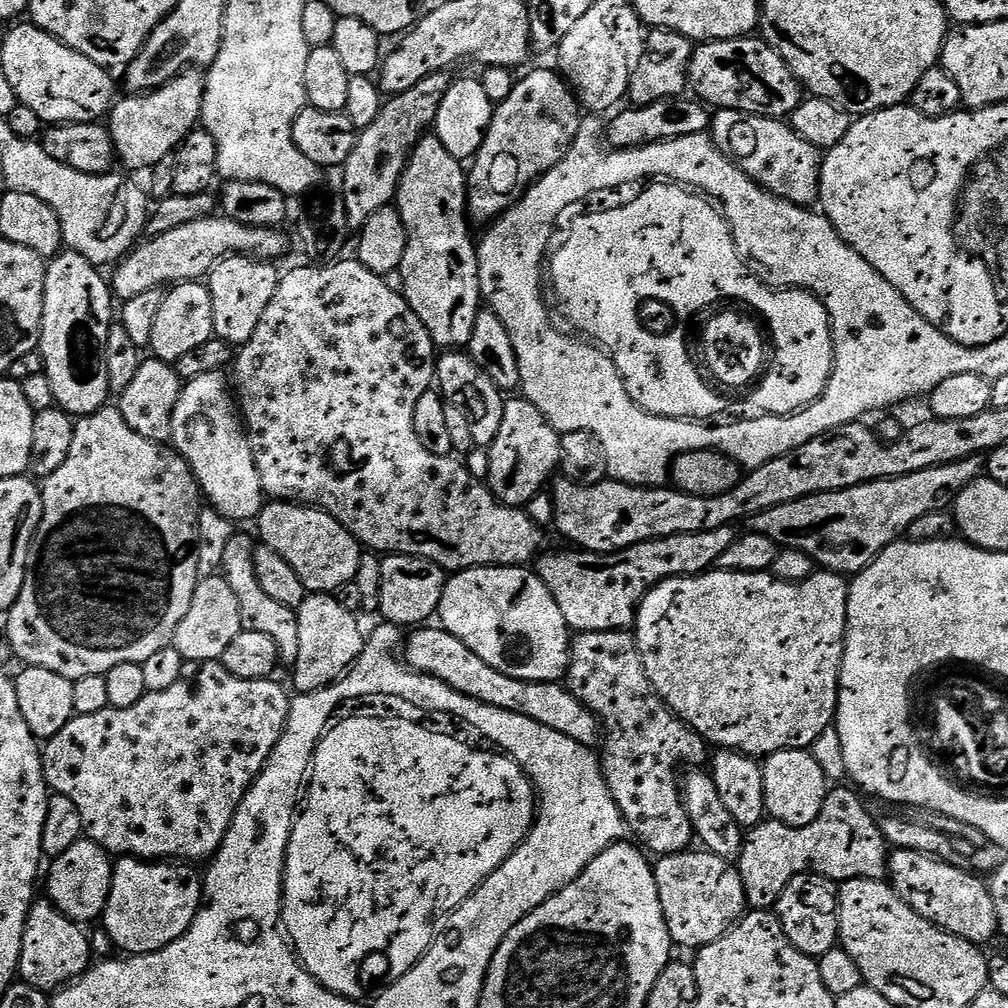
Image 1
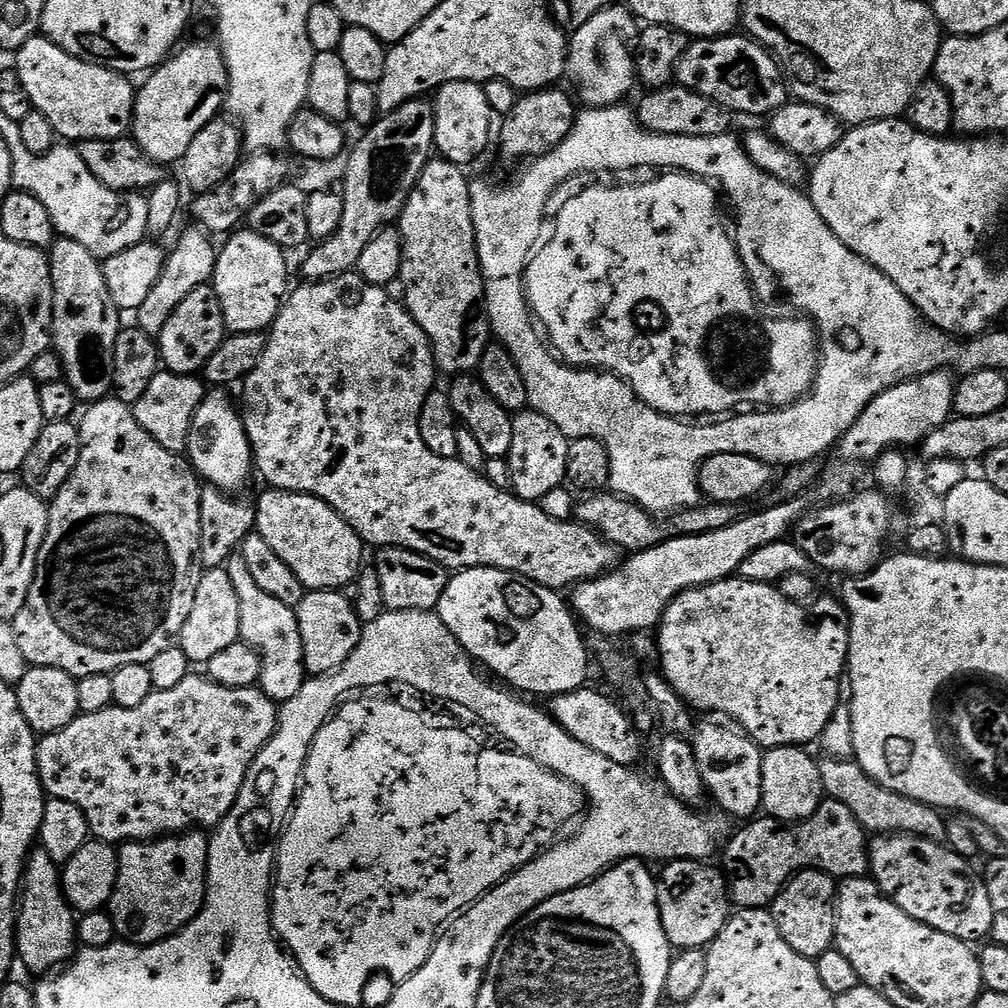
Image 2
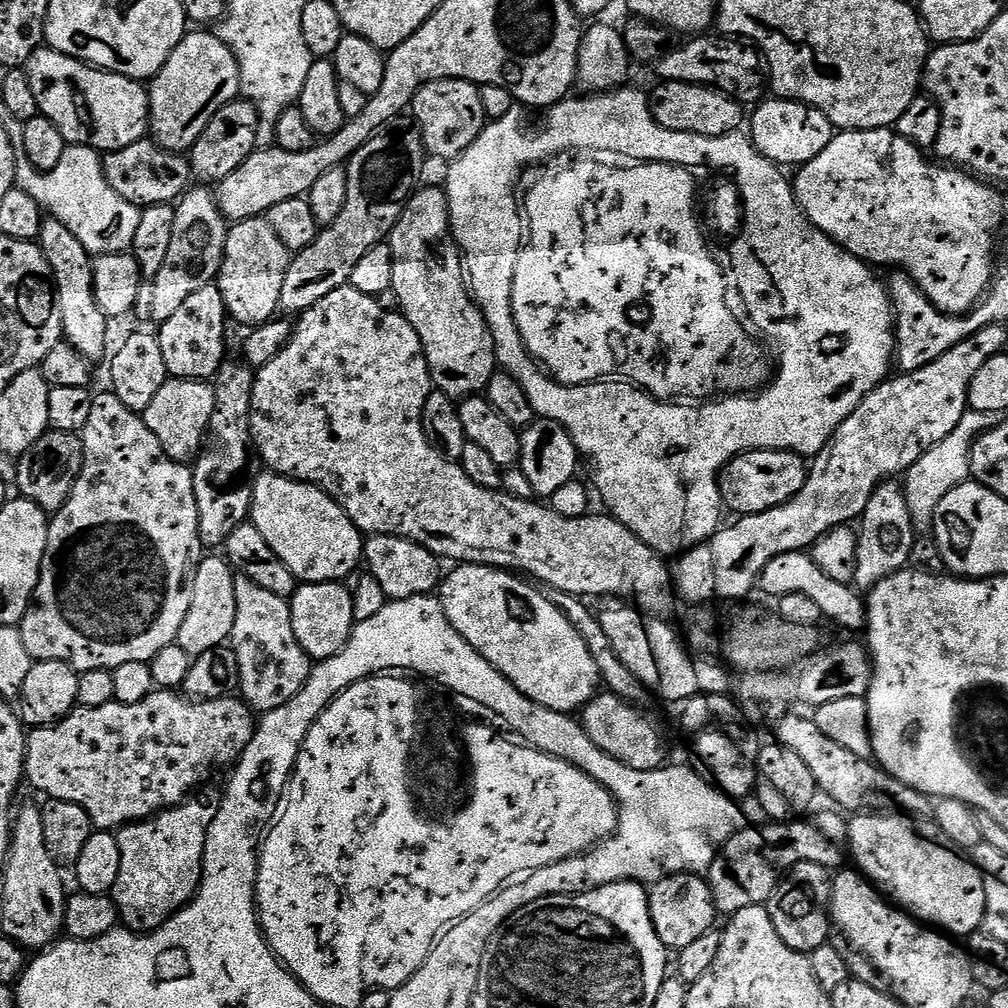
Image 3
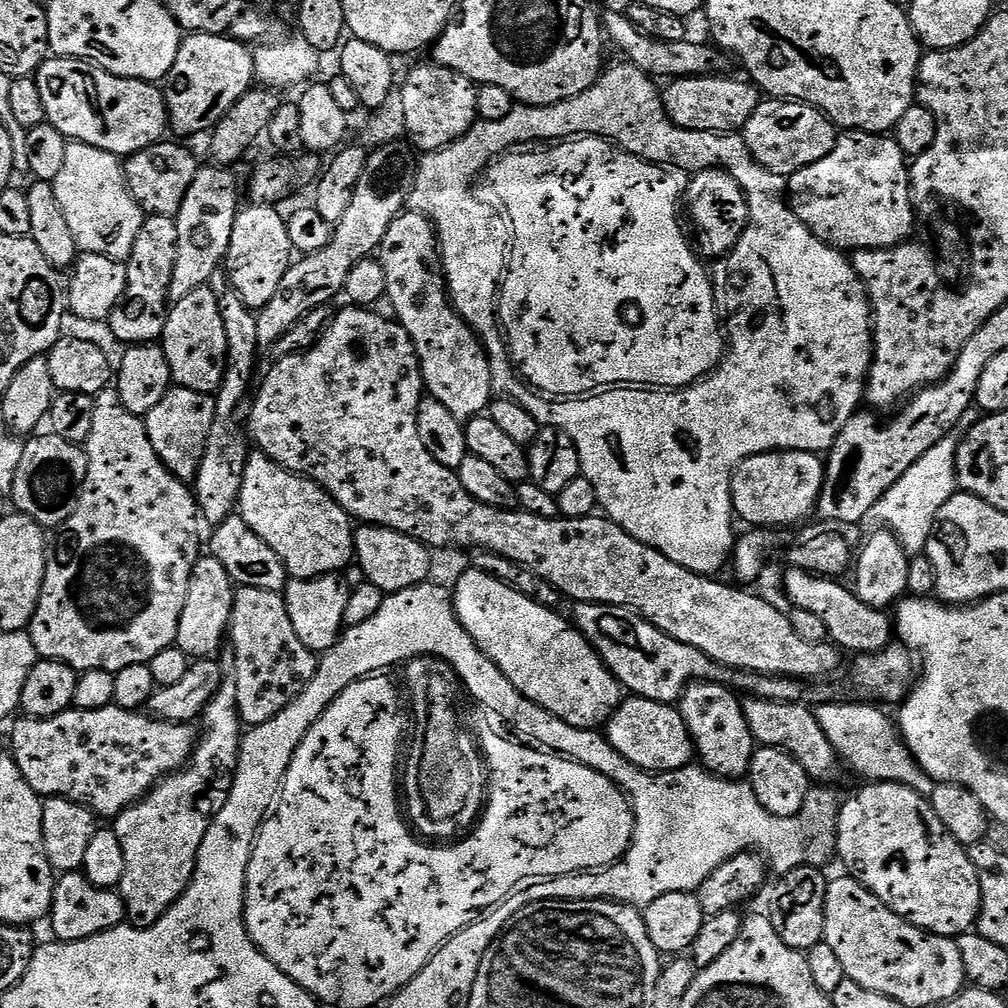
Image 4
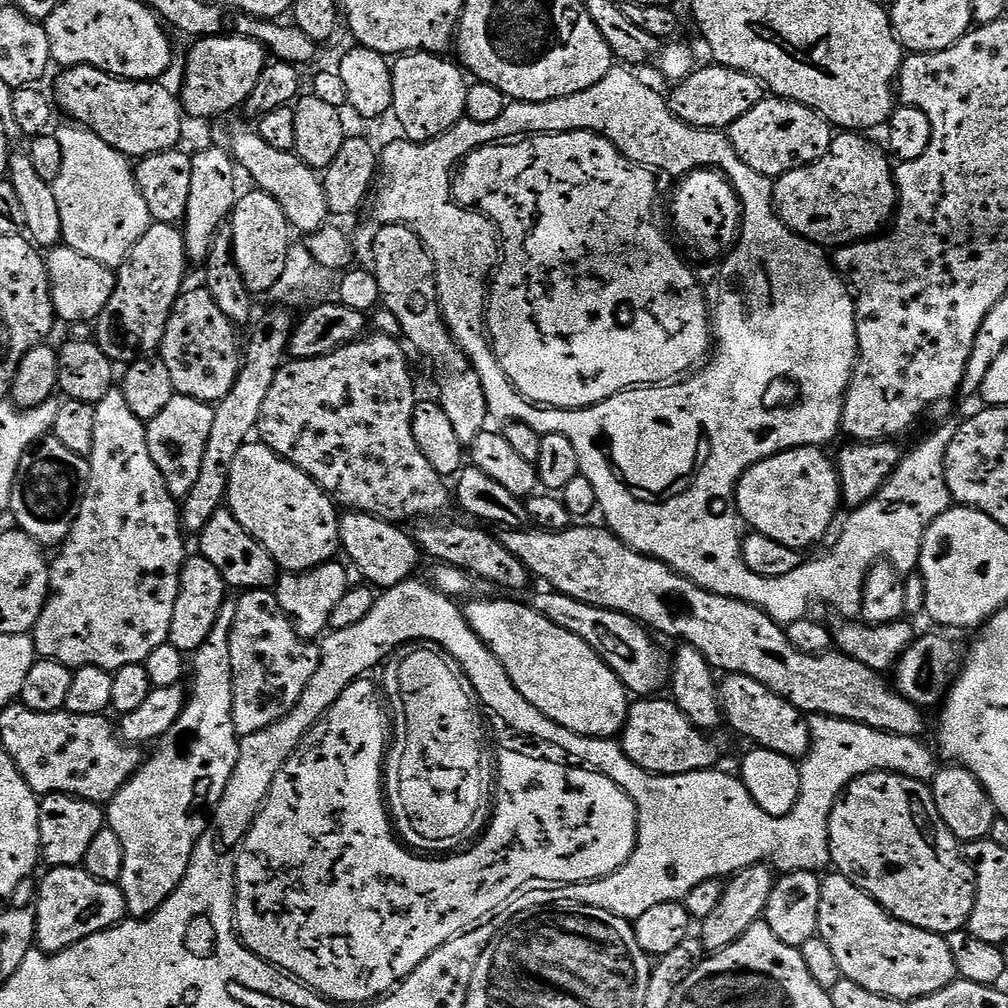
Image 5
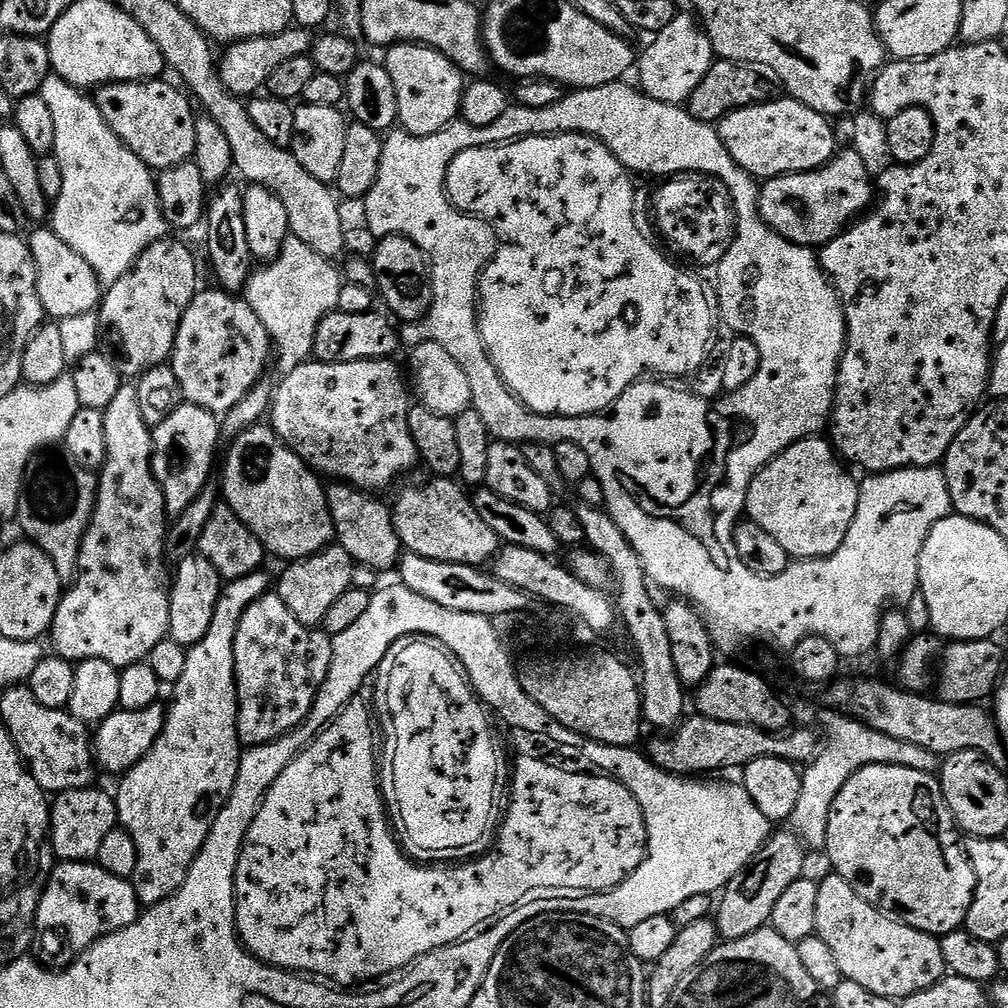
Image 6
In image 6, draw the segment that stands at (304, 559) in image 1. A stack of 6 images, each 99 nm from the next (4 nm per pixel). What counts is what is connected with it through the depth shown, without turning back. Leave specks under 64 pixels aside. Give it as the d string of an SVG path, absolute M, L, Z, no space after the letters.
M261 422L250 430L243 432L237 440L227 445L228 457L223 457L224 484L222 483L222 496L250 526L254 535L262 541L265 549L276 556L281 556L284 562L301 560L307 556L313 556L329 547L336 540L336 527L332 524L332 512L328 508L328 494L321 477L313 472L308 465L298 458L285 444L280 441L278 434L267 423Z

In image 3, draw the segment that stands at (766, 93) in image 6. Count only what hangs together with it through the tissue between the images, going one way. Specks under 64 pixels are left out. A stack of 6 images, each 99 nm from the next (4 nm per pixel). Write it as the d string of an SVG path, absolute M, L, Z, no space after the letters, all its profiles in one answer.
M666 80L657 83L656 89L648 92L650 117L658 126L666 130L678 130L682 134L702 134L706 138L725 136L737 131L740 123L745 123L746 108L733 96L708 88L705 84L687 84Z

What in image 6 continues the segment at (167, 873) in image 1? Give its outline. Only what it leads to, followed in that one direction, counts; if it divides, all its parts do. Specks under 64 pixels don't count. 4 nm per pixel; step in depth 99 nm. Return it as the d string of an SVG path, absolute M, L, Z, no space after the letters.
M267 571L246 574L246 578L229 580L223 585L218 606L214 610L214 622L206 630L206 638L188 649L186 667L182 678L171 689L173 704L167 705L168 717L164 723L164 733L154 742L154 746L123 777L120 789L115 789L116 814L119 827L128 831L138 849L138 866L134 866L131 876L134 894L141 905L151 906L168 900L186 882L194 858L214 826L216 813L228 801L238 778L242 745L236 732L236 663L234 662L234 638L238 638L238 622L242 614L258 598L269 595Z

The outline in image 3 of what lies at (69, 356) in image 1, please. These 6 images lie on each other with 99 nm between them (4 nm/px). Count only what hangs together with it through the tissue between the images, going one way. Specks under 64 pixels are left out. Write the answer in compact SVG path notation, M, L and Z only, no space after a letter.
M51 218L45 219L38 243L44 252L46 262L50 262L56 279L58 310L62 310L64 340L70 346L74 346L74 350L78 350L82 359L97 362L96 360L103 358L104 351L106 351L105 356L109 351L108 324L110 320L98 306L93 292L93 257L86 250L86 246L82 246L82 242L78 242L78 238L70 234L66 226L62 226L62 222Z

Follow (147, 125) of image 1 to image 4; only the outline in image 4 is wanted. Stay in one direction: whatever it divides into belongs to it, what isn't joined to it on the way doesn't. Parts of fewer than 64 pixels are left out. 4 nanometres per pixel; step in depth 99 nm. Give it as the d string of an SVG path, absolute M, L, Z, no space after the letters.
M201 32L185 35L180 41L178 58L174 58L174 66L162 81L171 131L180 136L207 133L231 110L238 98L252 89L255 80L254 52L247 43Z

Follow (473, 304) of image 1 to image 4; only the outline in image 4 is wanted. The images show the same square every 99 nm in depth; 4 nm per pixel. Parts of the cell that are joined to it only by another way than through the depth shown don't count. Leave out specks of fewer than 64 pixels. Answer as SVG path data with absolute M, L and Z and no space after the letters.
M411 210L401 212L390 226L390 230L386 230L386 238L382 238L378 259L380 265L386 270L387 294L390 295L397 310L396 320L406 330L406 334L410 334L414 342L414 350L416 357L420 360L420 373L424 379L427 395L431 399L442 402L442 406L446 406L446 410L450 410L450 414L454 414L454 418L462 422L485 415L488 405L494 399L488 352L472 327L452 307L448 285L444 278L440 242L431 220L420 212Z

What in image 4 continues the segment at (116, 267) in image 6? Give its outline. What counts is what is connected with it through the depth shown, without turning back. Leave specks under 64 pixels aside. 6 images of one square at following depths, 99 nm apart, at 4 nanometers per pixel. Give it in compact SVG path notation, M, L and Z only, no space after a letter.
M69 143L66 163L54 187L58 194L58 206L62 206L62 214L66 214L66 223L74 234L77 249L81 253L93 252L111 260L127 261L146 213L130 194L128 183L124 180L121 157L94 146Z

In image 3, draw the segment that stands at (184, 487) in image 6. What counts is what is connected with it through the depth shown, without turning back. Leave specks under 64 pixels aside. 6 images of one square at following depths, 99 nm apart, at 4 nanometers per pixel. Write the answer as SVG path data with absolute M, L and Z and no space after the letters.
M170 378L151 399L150 406L146 406L142 415L150 434L154 434L154 438L162 442L162 450L166 450L171 460L188 464L195 461L205 447L204 436L206 440L212 426L213 414L214 387L211 383Z

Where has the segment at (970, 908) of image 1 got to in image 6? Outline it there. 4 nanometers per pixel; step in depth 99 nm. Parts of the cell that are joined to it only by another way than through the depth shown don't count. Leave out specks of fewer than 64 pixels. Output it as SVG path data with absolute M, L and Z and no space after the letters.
M871 764L858 770L834 798L826 853L835 875L853 882L859 882L863 876L868 879L862 887L866 899L881 909L891 910L905 924L939 938L964 928L976 893L976 875L960 839L956 819L933 773L893 764Z

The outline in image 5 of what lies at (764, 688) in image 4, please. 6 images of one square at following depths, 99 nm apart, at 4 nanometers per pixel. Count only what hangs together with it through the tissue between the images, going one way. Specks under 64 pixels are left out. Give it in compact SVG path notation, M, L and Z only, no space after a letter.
M555 590L544 591L548 592L533 591L527 597L527 604L546 618L550 618L550 622L562 626L562 630L570 630L570 634L578 634L578 638L582 638L582 642L591 646L608 663L610 670L618 674L618 678L633 697L652 698L663 693L660 692L663 688L665 691L669 687L673 670L669 653L667 656L656 645L657 637L639 620L635 620L627 612L599 608L576 600L573 596L564 596Z

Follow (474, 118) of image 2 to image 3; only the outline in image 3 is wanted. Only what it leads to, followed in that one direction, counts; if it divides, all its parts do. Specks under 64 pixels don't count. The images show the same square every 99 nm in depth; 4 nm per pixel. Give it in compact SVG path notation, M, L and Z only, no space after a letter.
M435 80L422 86L416 91L410 112L416 115L414 123L422 134L425 153L429 157L441 156L444 162L462 155L486 123L480 88L468 80Z

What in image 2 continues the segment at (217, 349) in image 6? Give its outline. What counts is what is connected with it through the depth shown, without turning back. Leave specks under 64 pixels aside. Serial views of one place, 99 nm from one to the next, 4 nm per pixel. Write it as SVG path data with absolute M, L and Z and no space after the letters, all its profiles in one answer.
M211 286L194 290L192 294L182 298L182 302L166 318L158 337L161 365L169 372L177 372L180 376L199 373L212 354L223 344L226 337L222 308Z

